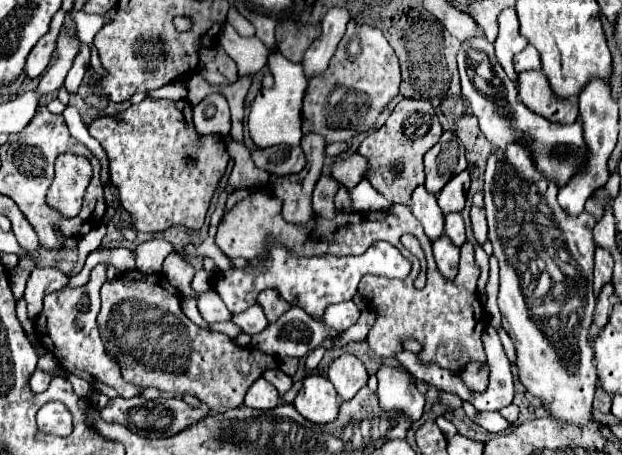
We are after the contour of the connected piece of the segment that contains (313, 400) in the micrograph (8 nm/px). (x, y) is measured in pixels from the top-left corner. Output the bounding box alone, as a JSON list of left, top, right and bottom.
[294,374,338,424]

